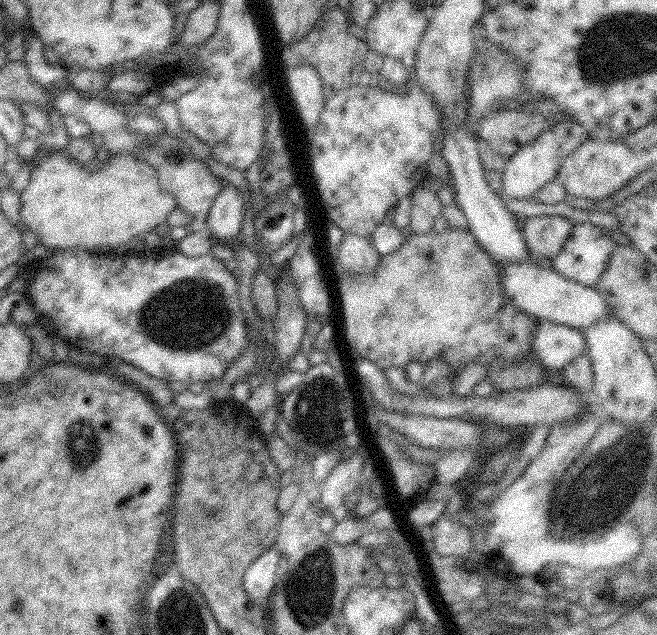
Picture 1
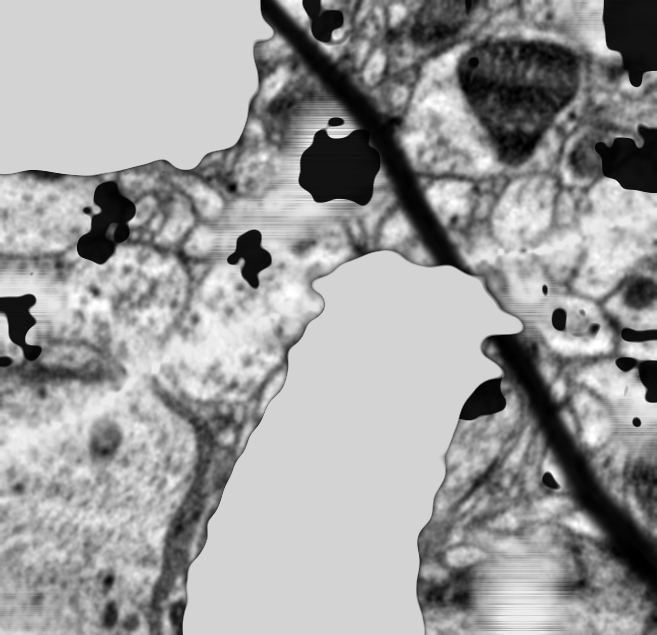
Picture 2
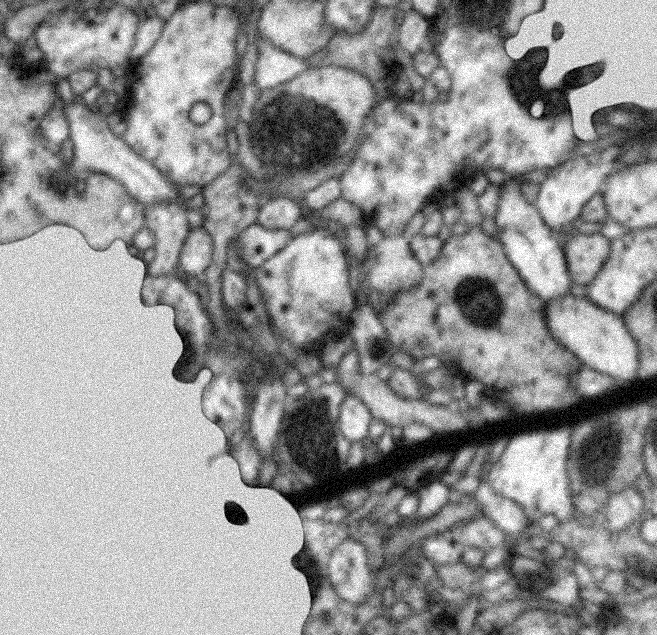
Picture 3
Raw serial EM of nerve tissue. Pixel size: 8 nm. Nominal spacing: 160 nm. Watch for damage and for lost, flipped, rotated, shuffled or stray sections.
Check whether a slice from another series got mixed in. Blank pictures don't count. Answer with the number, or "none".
none

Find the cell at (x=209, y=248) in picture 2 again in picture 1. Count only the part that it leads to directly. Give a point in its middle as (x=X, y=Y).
(x=226, y=218)

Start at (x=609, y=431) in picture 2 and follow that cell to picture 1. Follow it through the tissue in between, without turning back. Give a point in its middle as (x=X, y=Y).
(x=626, y=383)

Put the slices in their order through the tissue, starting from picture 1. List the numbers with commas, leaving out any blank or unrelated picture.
1, 3, 2

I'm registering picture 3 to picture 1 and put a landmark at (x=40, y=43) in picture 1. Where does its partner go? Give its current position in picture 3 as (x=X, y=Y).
(x=26, y=48)

